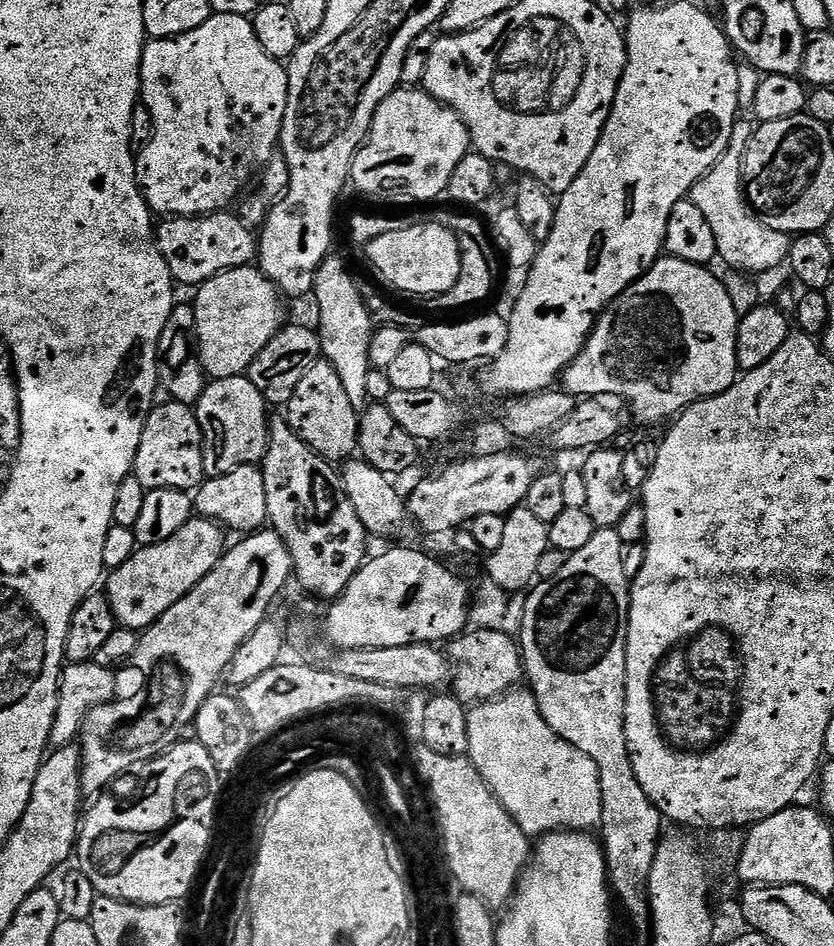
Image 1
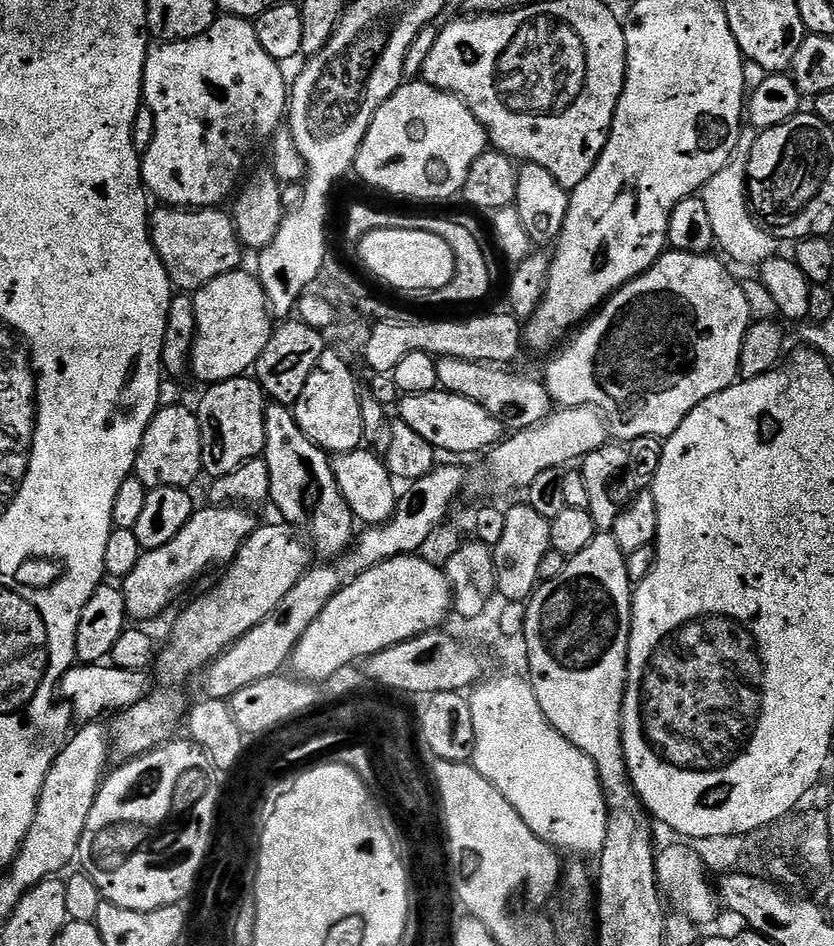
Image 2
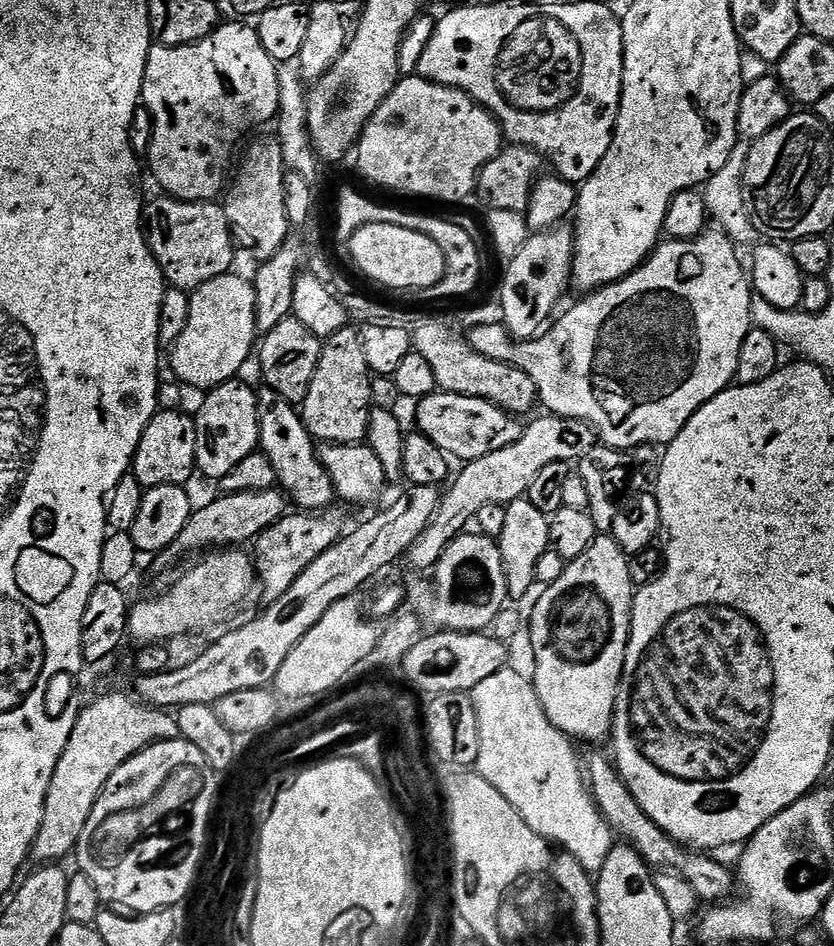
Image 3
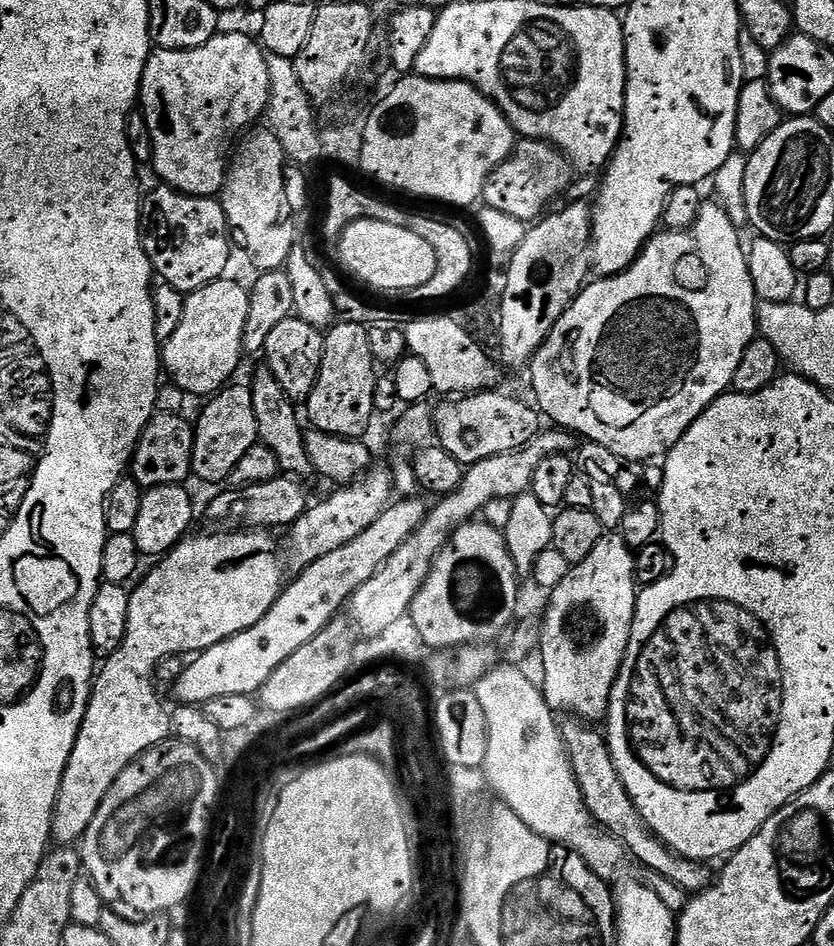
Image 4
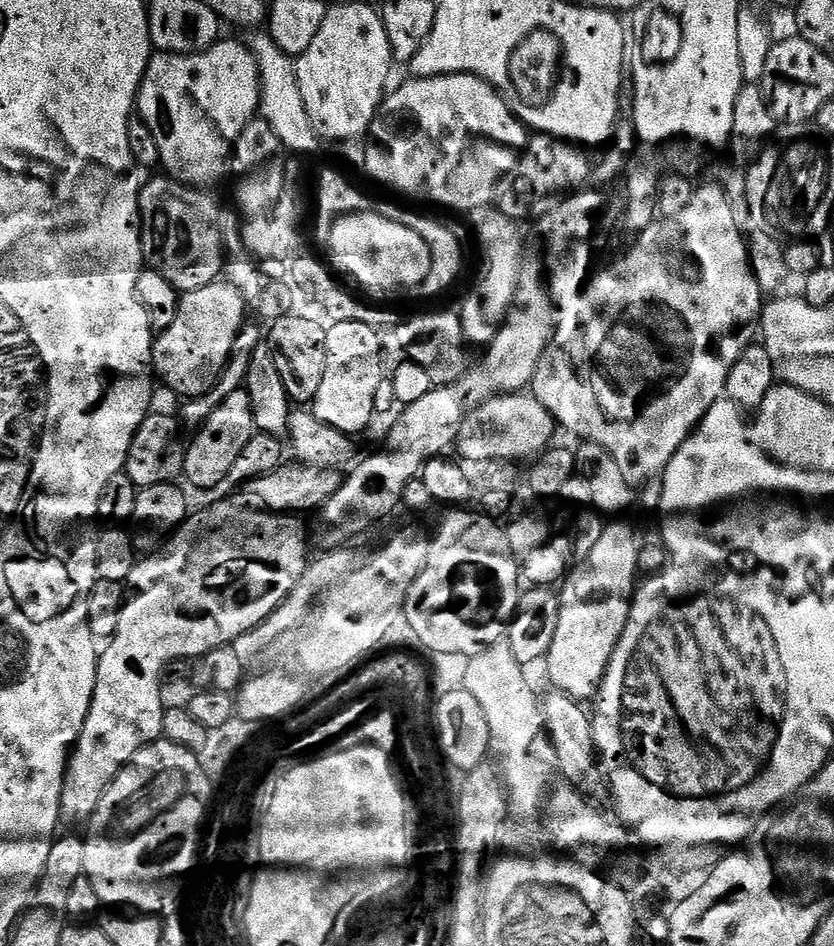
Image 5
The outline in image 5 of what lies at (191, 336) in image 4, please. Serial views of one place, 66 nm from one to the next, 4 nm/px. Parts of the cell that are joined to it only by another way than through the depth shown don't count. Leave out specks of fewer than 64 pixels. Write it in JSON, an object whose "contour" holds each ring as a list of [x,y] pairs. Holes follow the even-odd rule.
{"contour":[[[227,282],[207,284],[181,295],[178,318],[165,332],[155,337],[152,367],[159,383],[177,392],[181,398],[204,396],[216,385],[232,359],[232,347],[246,323],[243,294]]]}

